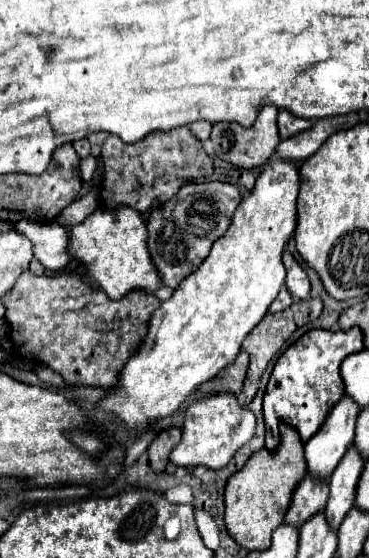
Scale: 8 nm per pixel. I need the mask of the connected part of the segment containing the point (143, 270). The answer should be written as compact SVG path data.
M97 208L93 214L89 214L81 224L75 226L65 226L69 232L69 256L71 260L77 260L85 270L89 270L91 280L105 290L113 300L123 298L127 292L131 290L145 290L145 292L155 292L157 288L161 288L161 278L157 276L155 266L151 264L149 252L147 252L147 228L145 222L141 218L139 212L135 212L133 208L113 208L113 212L109 212L107 208Z

